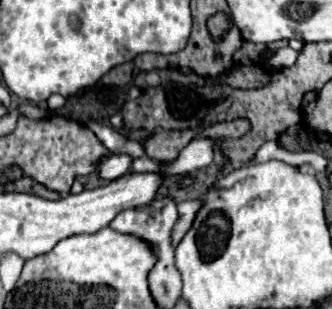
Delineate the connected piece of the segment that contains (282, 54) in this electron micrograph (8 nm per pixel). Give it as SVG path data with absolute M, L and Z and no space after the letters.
M282 47L282 49L278 49L276 51L276 55L272 57L272 61L270 61L270 65L272 67L290 67L290 65L294 65L296 63L296 57L298 57L298 53L294 51L294 49L290 49L290 47Z

